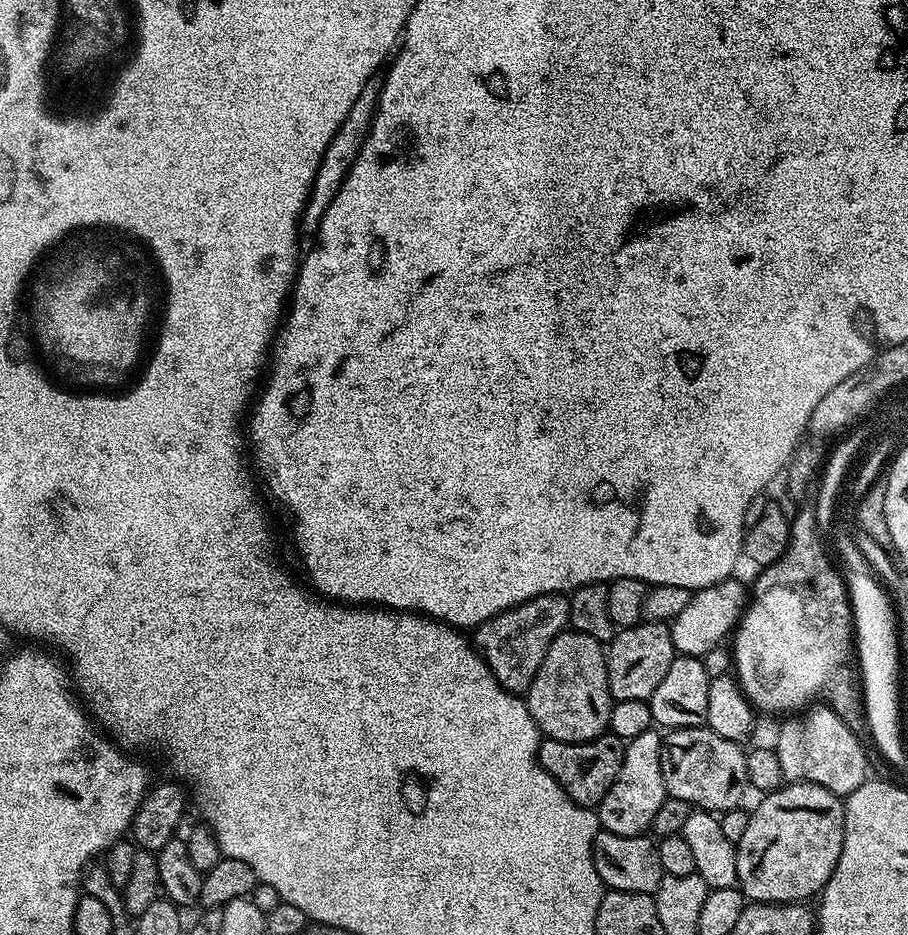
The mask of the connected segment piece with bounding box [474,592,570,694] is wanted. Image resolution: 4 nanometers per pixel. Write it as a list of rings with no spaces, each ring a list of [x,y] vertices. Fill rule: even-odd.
[[[555,592],[530,598],[513,608],[507,608],[475,629],[474,640],[484,661],[492,671],[492,677],[508,692],[527,693],[530,682],[542,664],[542,658],[550,642],[558,633],[569,627],[570,606],[567,595]]]

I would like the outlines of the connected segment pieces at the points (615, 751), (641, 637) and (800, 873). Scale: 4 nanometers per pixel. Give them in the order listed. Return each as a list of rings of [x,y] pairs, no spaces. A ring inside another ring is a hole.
[[[611,734],[597,736],[595,740],[584,740],[581,744],[544,738],[536,751],[536,759],[555,778],[558,786],[566,790],[575,804],[599,806],[606,798],[610,786],[614,786],[618,770],[622,770],[625,747],[625,741]]]
[[[641,622],[633,628],[621,628],[613,635],[606,648],[608,662],[608,689],[612,692],[613,701],[648,700],[658,690],[658,682],[662,682],[666,670],[670,670],[670,662],[678,655],[672,641],[672,630],[664,622]]]
[[[803,782],[785,783],[783,786],[776,788],[775,791],[768,792],[763,799],[764,801],[762,801],[756,809],[751,809],[748,817],[748,825],[746,826],[746,834],[742,834],[742,838],[735,844],[737,885],[740,891],[744,893],[745,897],[754,904],[794,904],[797,902],[808,902],[808,899],[810,899],[812,895],[813,899],[817,894],[823,892],[826,882],[830,878],[830,874],[834,870],[834,866],[842,854],[845,801],[822,786]]]

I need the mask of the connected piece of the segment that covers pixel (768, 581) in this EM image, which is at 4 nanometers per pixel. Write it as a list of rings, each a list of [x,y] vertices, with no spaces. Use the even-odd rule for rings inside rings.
[[[796,528],[796,544],[800,544],[800,548],[792,548],[792,552],[784,552],[788,560],[792,560],[792,572],[784,572],[784,564],[788,564],[788,560],[777,560],[780,568],[769,564],[761,571],[764,573],[757,578],[756,589],[753,592],[751,589],[750,599],[734,632],[734,641],[736,640],[734,672],[745,696],[761,713],[764,711],[792,714],[803,709],[809,702],[815,701],[812,699],[816,695],[819,697],[824,687],[822,678],[824,664],[832,660],[832,656],[828,656],[832,648],[824,648],[824,644],[832,644],[832,632],[844,632],[844,636],[851,640],[854,636],[853,609],[845,577],[839,576],[834,566],[828,561],[825,545],[816,548],[817,541],[812,540],[812,532],[808,532],[808,528],[804,528],[804,532]],[[808,556],[816,556],[818,570],[824,572],[822,578],[816,578],[816,572],[804,572],[804,568],[800,568],[800,564],[804,564]]]

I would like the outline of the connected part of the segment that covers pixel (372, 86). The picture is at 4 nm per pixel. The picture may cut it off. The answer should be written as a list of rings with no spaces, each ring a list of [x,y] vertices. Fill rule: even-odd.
[[[379,79],[369,80],[367,86],[362,90],[362,94],[358,94],[354,106],[350,106],[350,114],[346,114],[342,126],[338,126],[330,146],[326,146],[326,150],[322,154],[322,162],[314,174],[312,189],[308,192],[308,202],[304,205],[304,213],[300,216],[300,230],[305,237],[315,237],[322,222],[322,214],[326,214],[326,210],[330,210],[330,202],[334,202],[336,195],[341,192],[342,182],[346,178],[350,166],[354,166],[354,162],[366,142],[372,118],[376,113],[376,101],[380,98],[380,86]]]

